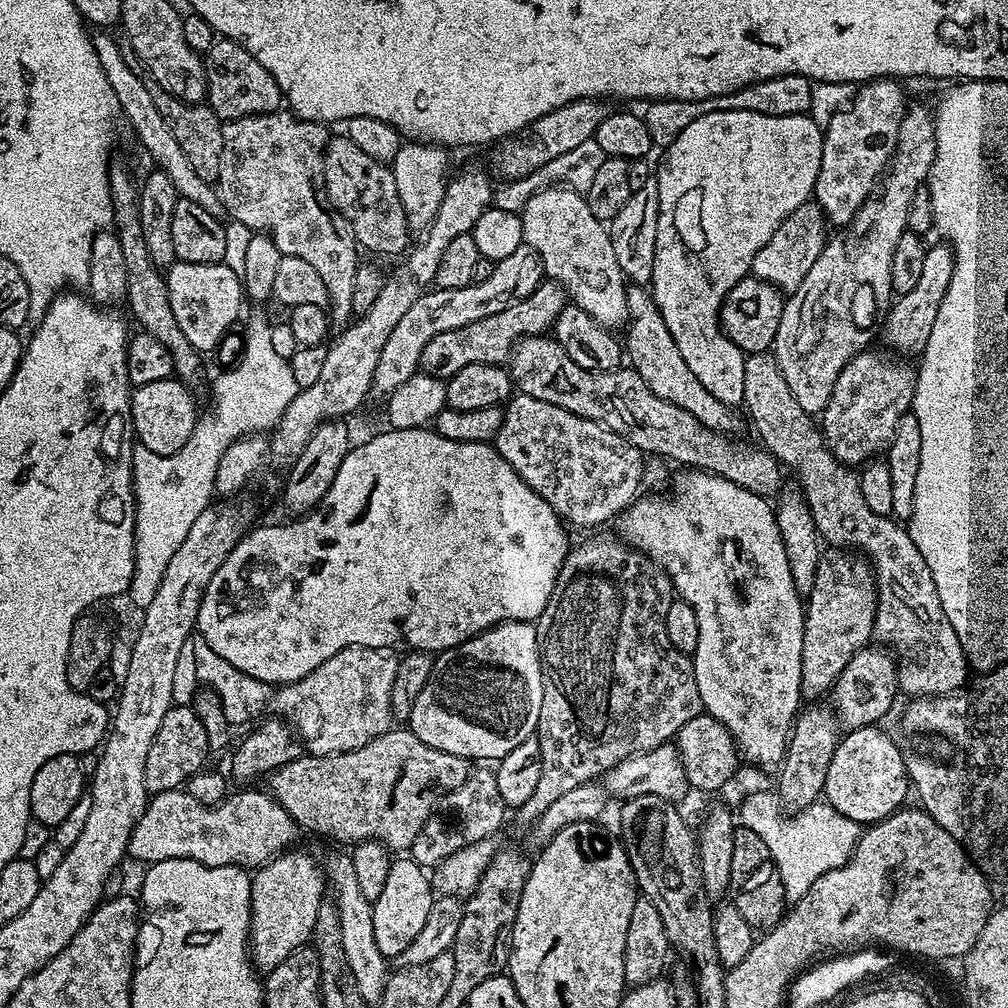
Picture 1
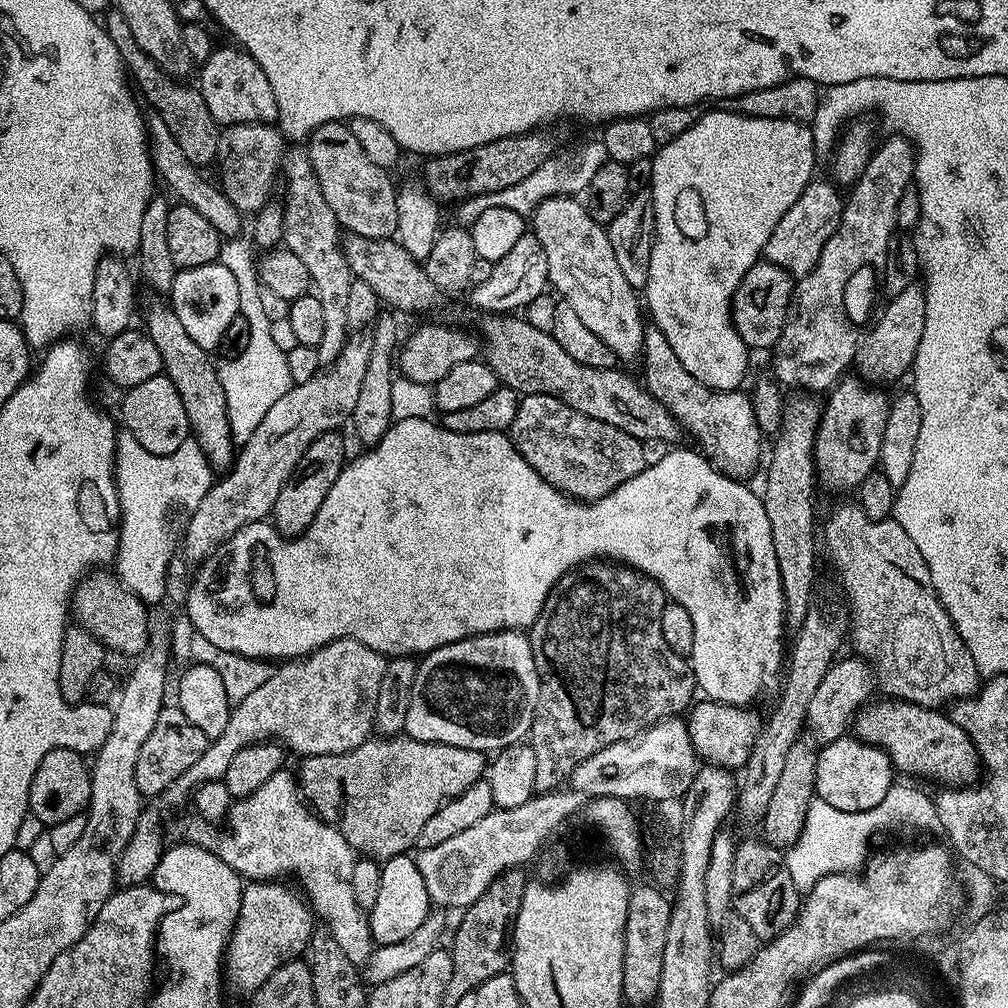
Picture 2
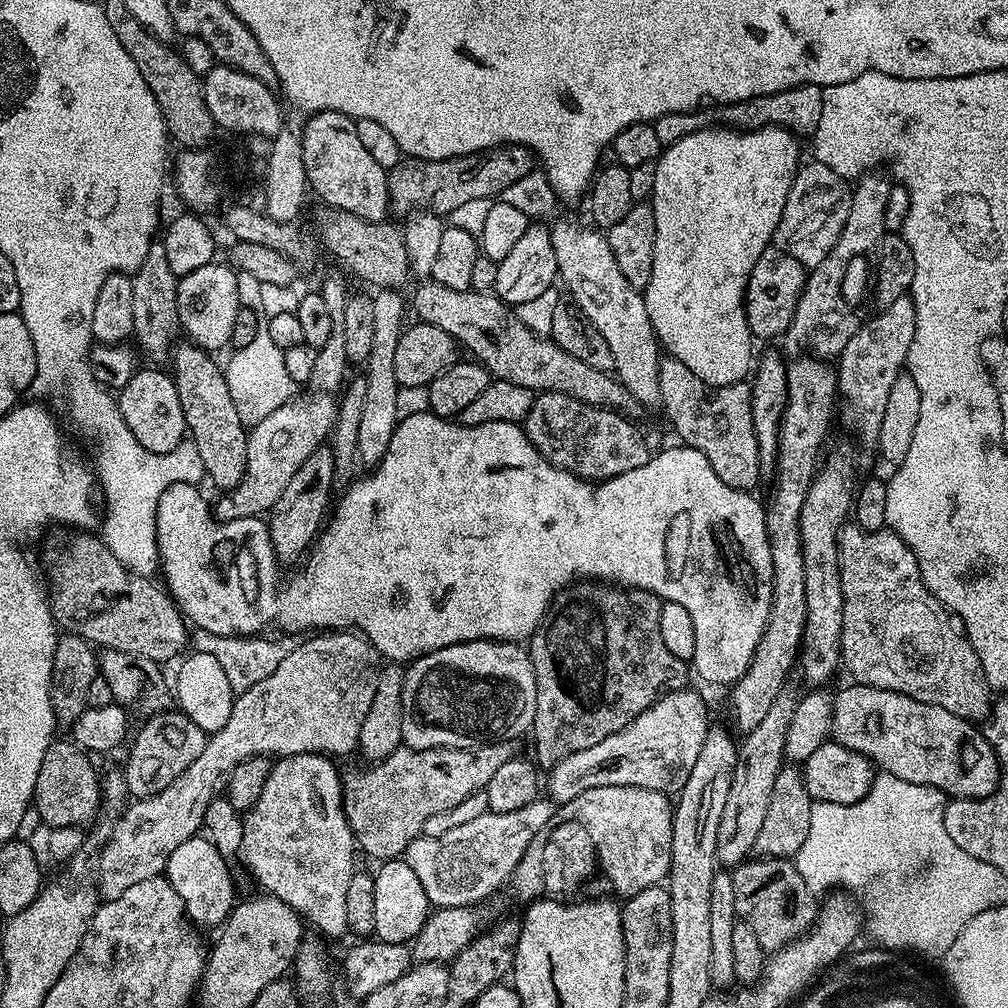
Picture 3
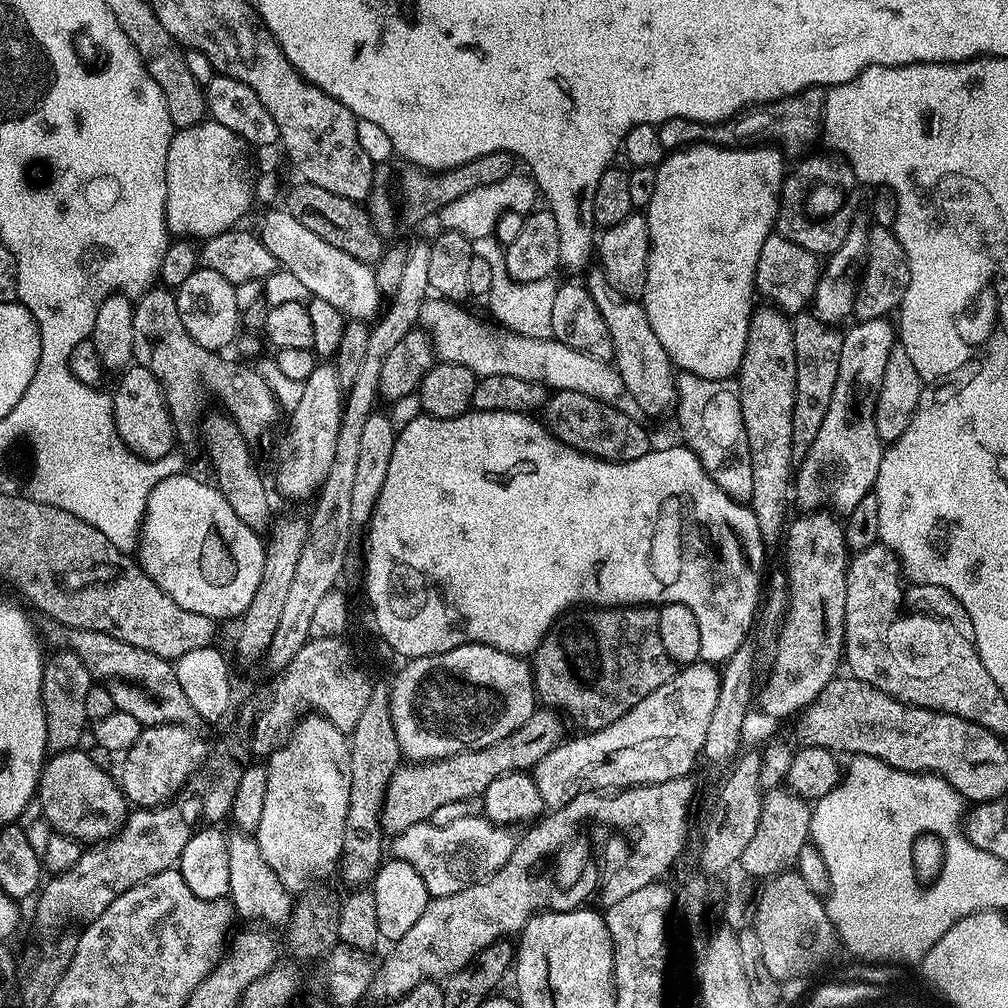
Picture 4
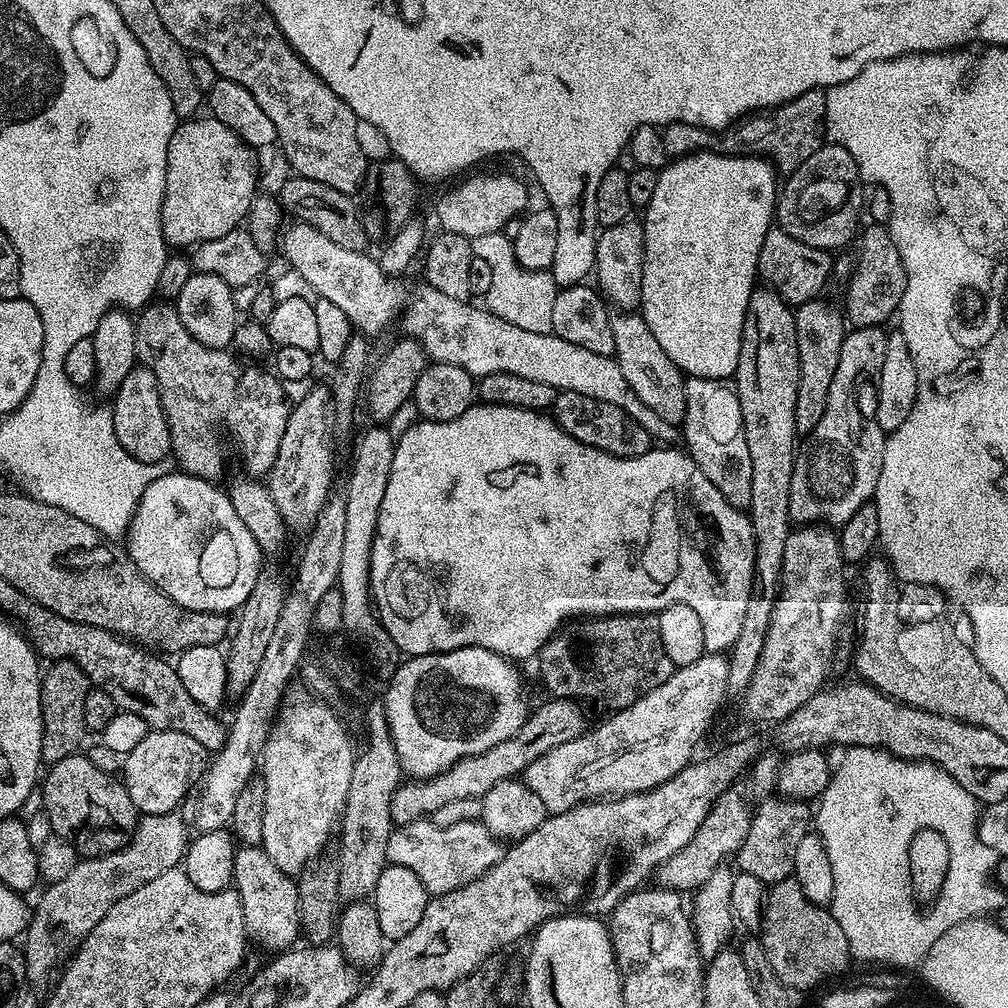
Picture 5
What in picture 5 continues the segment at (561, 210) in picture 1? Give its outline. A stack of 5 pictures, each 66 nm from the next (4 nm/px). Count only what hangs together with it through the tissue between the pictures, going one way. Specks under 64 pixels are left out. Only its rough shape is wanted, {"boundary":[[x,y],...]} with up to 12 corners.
{"boundary":[[612,316],[628,388],[666,422],[684,418],[685,377],[643,316]]}

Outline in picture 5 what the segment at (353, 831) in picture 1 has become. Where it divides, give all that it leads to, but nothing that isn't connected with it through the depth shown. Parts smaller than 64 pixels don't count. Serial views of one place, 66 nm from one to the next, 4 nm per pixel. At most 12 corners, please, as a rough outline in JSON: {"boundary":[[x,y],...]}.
{"boundary":[[548,698],[506,742],[425,780],[405,779],[393,825],[483,798],[589,731],[585,705]]}

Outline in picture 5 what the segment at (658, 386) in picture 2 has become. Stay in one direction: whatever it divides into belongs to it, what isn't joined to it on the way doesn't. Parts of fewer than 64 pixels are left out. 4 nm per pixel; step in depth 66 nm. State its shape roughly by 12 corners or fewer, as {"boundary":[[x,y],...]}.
{"boundary":[[688,376],[682,440],[730,506],[750,506],[750,449],[728,380]]}

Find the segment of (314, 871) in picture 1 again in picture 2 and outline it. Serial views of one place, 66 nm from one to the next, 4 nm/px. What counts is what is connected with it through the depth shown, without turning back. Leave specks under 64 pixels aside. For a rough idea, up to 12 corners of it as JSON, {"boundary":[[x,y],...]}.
{"boundary":[[288,882],[244,884],[226,980],[251,994],[303,957],[314,913]]}

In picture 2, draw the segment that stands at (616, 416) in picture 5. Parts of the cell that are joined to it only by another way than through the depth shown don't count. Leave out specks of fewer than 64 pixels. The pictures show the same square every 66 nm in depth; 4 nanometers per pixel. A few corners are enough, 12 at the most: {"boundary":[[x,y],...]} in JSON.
{"boundary":[[524,396],[513,444],[573,500],[646,467],[645,445],[553,396]]}

